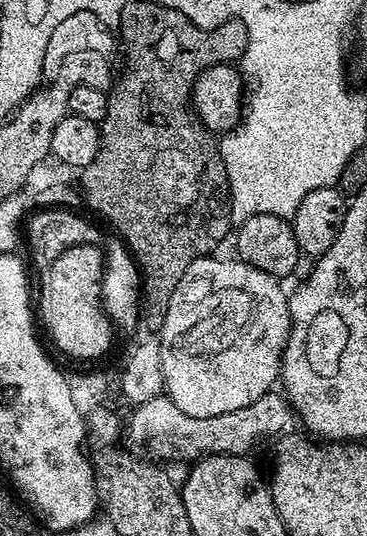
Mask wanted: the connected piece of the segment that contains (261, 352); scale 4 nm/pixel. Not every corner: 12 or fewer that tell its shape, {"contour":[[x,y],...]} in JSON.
{"contour":[[196,259],[159,332],[187,417],[259,401],[289,339],[282,280]]}

